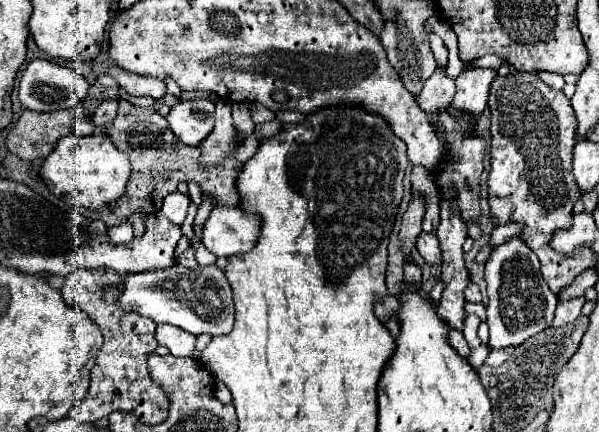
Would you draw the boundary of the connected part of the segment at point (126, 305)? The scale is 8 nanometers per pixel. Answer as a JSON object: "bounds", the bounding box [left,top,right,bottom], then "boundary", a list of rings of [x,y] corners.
{"bounds":[118,265,234,337],"boundary":[[[174,265],[170,269],[130,273],[124,275],[124,283],[118,289],[120,289],[118,305],[122,309],[148,317],[158,325],[170,323],[188,333],[194,335],[208,333],[212,337],[232,331],[232,323],[234,323],[232,291],[226,283],[224,273],[216,265],[196,267],[196,269]]]}

